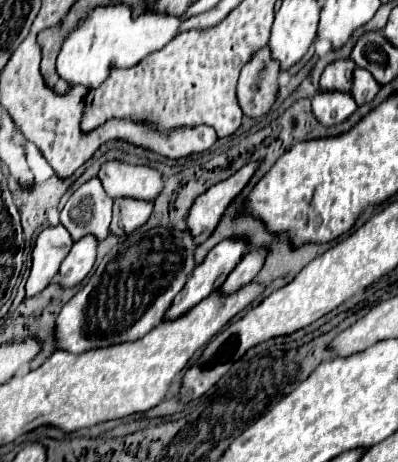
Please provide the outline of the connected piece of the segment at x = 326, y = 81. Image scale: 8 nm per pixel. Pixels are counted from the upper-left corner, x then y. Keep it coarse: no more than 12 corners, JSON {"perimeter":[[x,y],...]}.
{"perimeter":[[331,62],[321,90],[351,90],[355,62]]}

